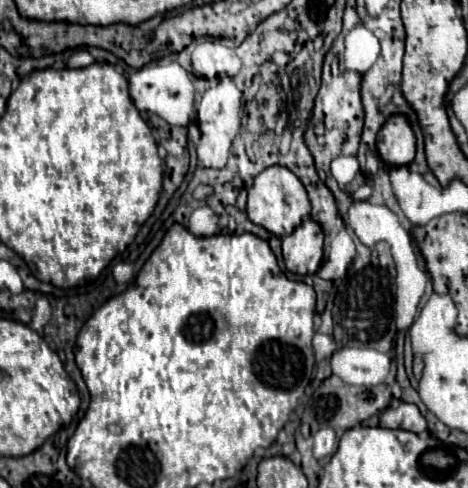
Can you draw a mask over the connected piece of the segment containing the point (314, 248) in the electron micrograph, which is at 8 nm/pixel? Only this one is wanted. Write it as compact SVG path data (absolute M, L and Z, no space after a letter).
M304 217L292 235L282 237L282 255L286 269L298 275L314 275L322 263L322 245L324 233L320 223L316 223L312 217Z

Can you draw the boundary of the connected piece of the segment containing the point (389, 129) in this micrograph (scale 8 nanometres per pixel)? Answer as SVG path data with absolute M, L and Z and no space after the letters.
M394 113L386 119L378 133L378 155L388 167L408 165L416 153L416 135L406 115Z

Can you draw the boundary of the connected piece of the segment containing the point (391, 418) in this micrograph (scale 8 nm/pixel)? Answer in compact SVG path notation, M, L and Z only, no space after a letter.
M400 403L398 409L384 409L380 413L380 427L388 429L404 429L412 433L426 431L426 419L420 415L418 407L412 403Z

